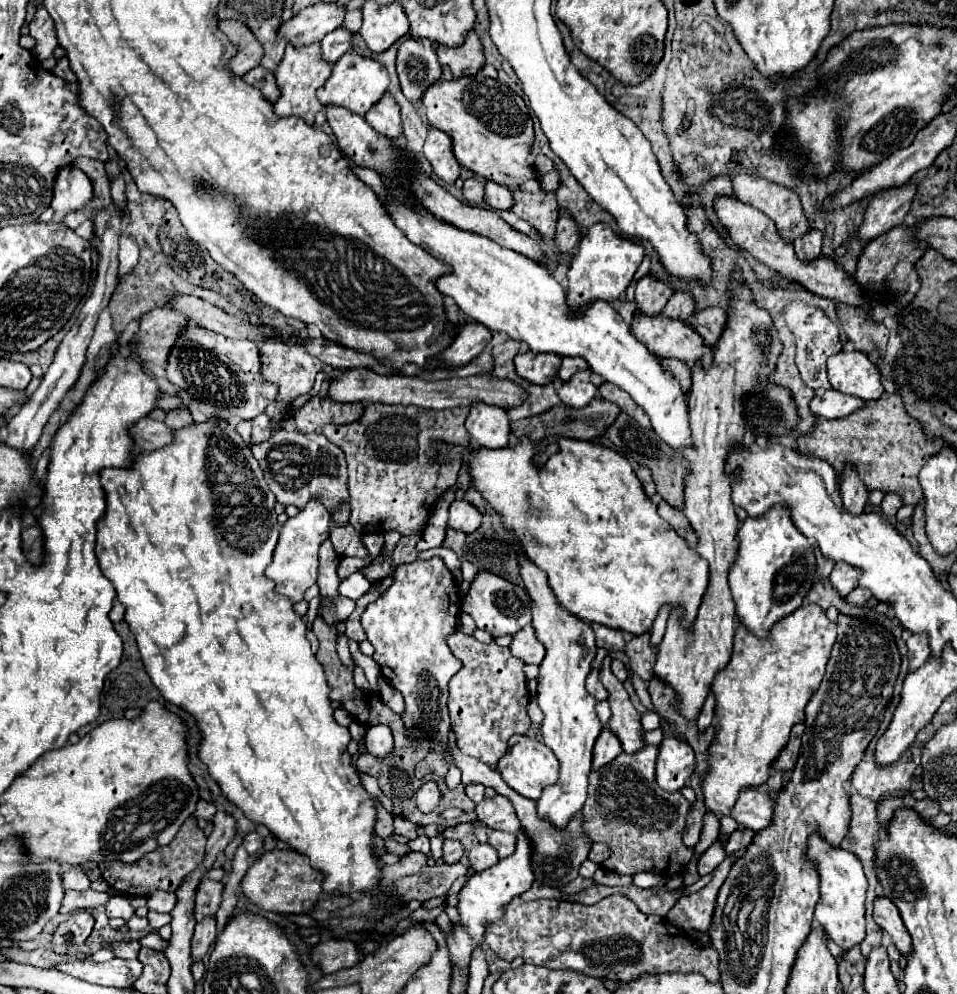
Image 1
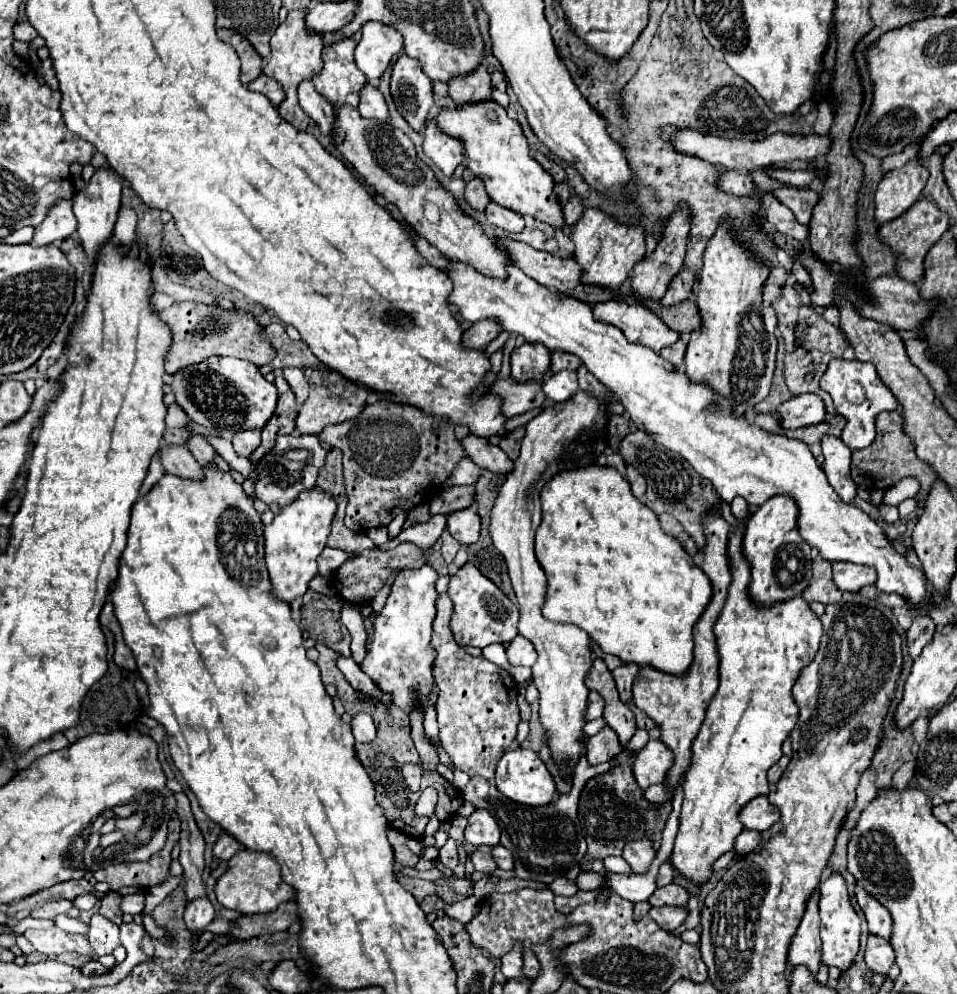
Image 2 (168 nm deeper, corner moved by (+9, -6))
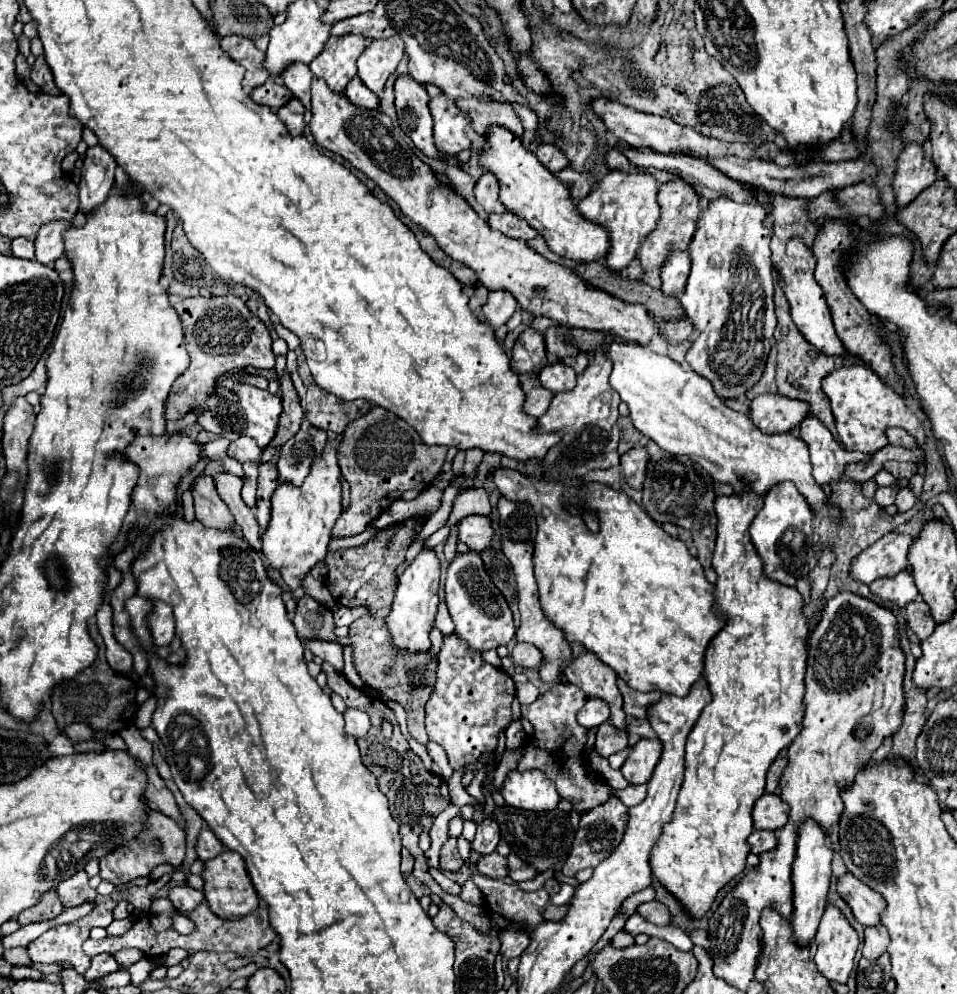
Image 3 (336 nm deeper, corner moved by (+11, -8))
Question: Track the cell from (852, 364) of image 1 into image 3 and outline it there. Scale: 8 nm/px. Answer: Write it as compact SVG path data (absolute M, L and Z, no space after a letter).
M866 364L850 368L842 366L840 370L830 372L830 376L822 380L822 390L832 402L832 414L836 418L838 438L846 450L858 450L864 454L878 452L888 444L884 430L890 426L900 426L908 430L918 440L918 446L924 444L922 424L906 406L904 398L898 392L894 392L894 388L884 384L880 376L874 374Z

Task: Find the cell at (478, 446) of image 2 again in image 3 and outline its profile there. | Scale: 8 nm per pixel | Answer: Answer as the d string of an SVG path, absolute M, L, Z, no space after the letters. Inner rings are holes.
M505 468L495 470L492 480L501 495L514 502L528 500L534 508L537 520L534 574L544 616L614 668L630 688L686 696L690 686L702 676L706 646L720 632L724 620L712 612L714 586L704 578L700 562L688 554L684 542L666 534L654 518L624 492L600 482L582 486L532 482L518 470ZM568 504L580 506L582 512L596 512L600 530L596 534L590 532L582 514L568 512Z

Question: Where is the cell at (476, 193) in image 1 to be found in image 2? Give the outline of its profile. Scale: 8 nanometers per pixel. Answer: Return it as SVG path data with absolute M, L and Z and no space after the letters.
M474 178L468 182L466 186L466 200L468 204L474 208L474 210L486 210L490 198L486 194L486 188L484 188L484 182L480 182L480 178Z

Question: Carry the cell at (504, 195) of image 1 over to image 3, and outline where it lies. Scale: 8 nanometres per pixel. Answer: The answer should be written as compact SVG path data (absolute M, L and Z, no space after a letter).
M502 212L502 214L490 214L488 218L488 224L490 228L502 232L504 236L510 236L510 238L520 238L520 240L530 240L530 238L536 238L538 232L534 228L530 228L526 224L526 220L510 214L510 212Z

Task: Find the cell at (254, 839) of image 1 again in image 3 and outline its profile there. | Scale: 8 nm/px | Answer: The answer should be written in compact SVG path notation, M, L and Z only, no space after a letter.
M202 828L200 836L198 836L196 852L198 852L198 858L206 862L206 860L212 860L214 856L222 854L224 852L224 846L222 846L222 842L216 838L216 834L212 830Z

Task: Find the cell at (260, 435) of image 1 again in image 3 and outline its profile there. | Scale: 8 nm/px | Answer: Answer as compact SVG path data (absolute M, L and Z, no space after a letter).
M240 436L238 440L234 440L228 448L228 454L232 458L236 458L238 462L258 462L262 450L258 448L258 444L248 438L248 436Z

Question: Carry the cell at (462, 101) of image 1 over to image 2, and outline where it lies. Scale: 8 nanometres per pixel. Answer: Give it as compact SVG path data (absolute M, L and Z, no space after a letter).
M480 102L480 106L462 106L462 110L442 108L436 114L436 124L442 132L464 140L468 168L474 176L484 180L488 196L496 204L554 228L566 228L564 212L554 192L554 178L528 154L528 142L520 124L514 122L500 104Z

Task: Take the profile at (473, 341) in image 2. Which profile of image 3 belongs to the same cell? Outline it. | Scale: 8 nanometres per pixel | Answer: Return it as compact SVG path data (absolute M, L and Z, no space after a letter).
M498 290L498 292L490 292L488 302L482 306L486 324L494 330L498 330L500 326L504 326L508 322L508 318L518 310L518 302L514 300L514 296L510 292Z

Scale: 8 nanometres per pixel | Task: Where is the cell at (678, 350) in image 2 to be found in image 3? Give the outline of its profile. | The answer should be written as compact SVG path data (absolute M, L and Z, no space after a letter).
M688 318L684 320L670 320L666 322L666 340L674 342L674 344L682 344L682 342L688 342L692 338L692 322Z

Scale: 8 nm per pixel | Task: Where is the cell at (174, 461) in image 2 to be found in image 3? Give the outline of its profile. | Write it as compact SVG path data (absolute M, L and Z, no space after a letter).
M206 474L196 476L192 484L192 496L194 496L194 508L196 518L210 528L232 528L236 530L234 516L226 508L226 504L220 500L214 480Z

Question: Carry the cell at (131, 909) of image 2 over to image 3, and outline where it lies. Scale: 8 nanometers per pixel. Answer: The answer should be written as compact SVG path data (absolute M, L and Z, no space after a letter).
M116 900L98 902L88 916L84 916L84 918L72 922L72 924L62 924L62 926L56 926L56 928L46 930L40 938L36 938L36 940L32 940L32 942L28 944L28 954L30 954L30 958L32 958L34 962L42 962L42 964L48 964L48 962L70 962L70 964L76 968L78 974L84 974L86 968L90 968L90 960L92 960L92 958L84 954L82 944L84 944L84 940L90 936L90 928L94 928L94 926L108 926L108 924L114 920L114 918L112 918L112 910L116 908L116 904L118 904Z

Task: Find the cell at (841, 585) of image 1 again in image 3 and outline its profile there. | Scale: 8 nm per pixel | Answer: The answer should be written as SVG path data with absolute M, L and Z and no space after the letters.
M890 532L870 548L862 550L850 564L850 578L862 584L870 584L878 578L896 576L908 568L910 536Z

